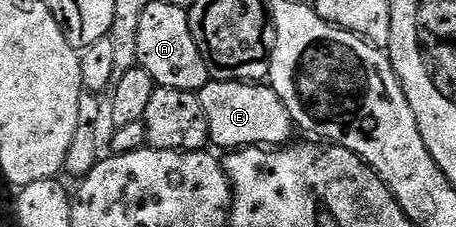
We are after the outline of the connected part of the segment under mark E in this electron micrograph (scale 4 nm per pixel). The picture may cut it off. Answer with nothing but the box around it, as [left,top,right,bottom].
[200,79,296,151]

